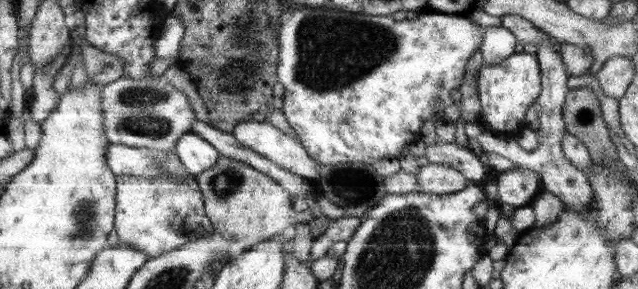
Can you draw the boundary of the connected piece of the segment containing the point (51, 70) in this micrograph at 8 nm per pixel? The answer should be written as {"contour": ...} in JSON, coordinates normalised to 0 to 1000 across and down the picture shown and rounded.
{"contour":[[[80,211],[66,242],[53,242],[53,287],[49,301],[53,343],[45,363],[45,391],[56,426],[64,429],[75,408],[92,349],[91,322],[82,304],[82,280],[94,239],[97,239],[97,215],[91,221],[89,211]]]}

